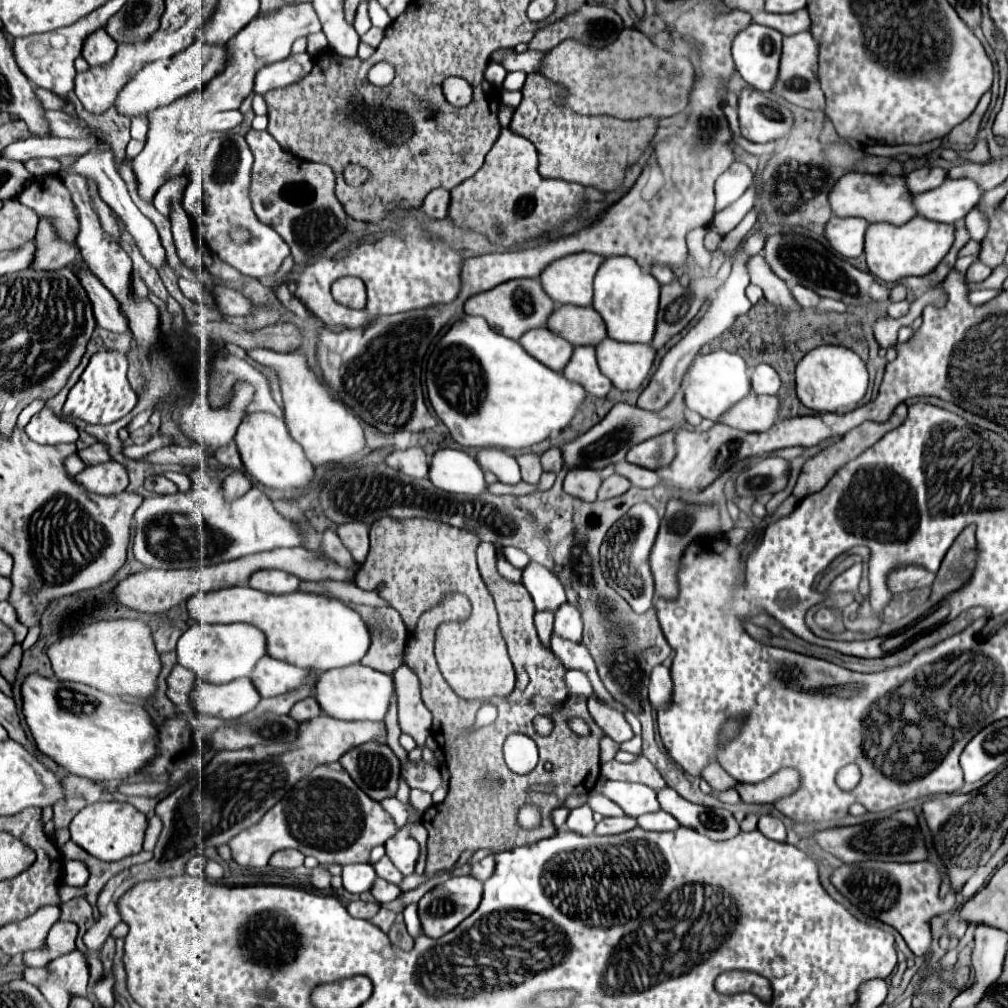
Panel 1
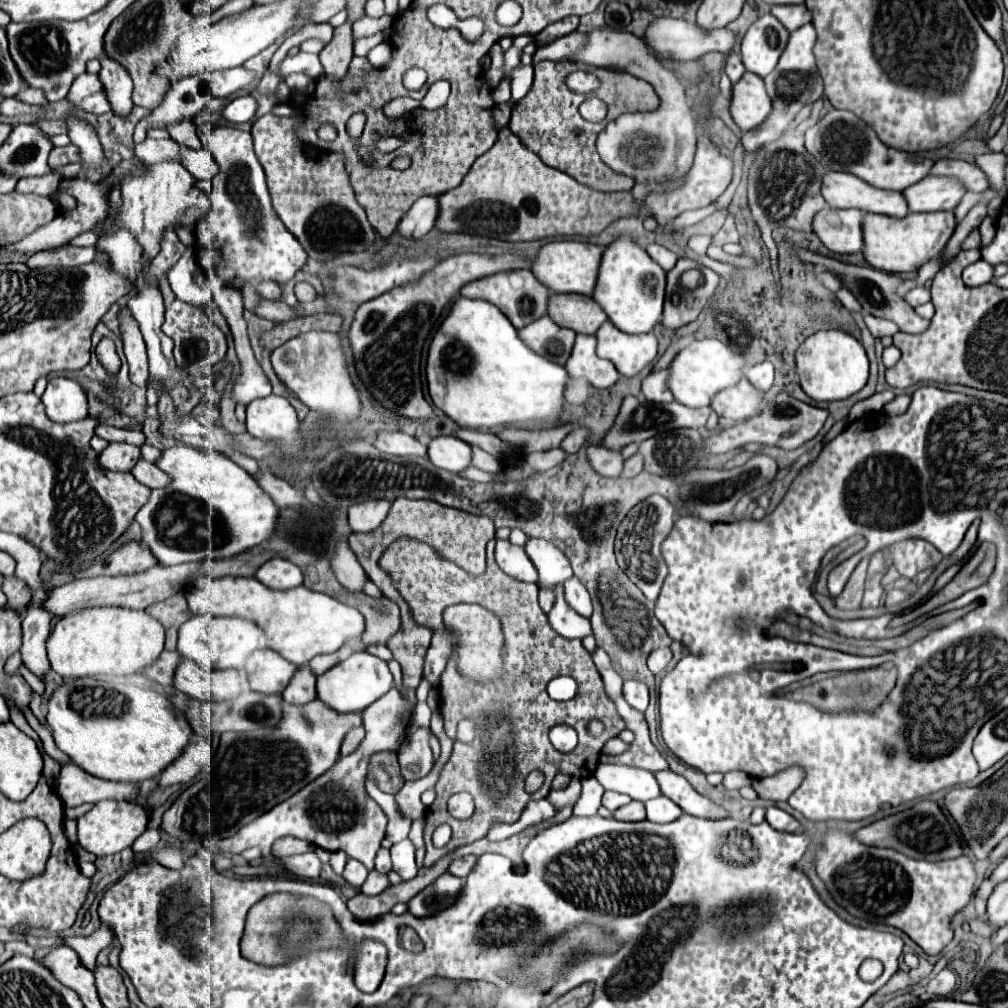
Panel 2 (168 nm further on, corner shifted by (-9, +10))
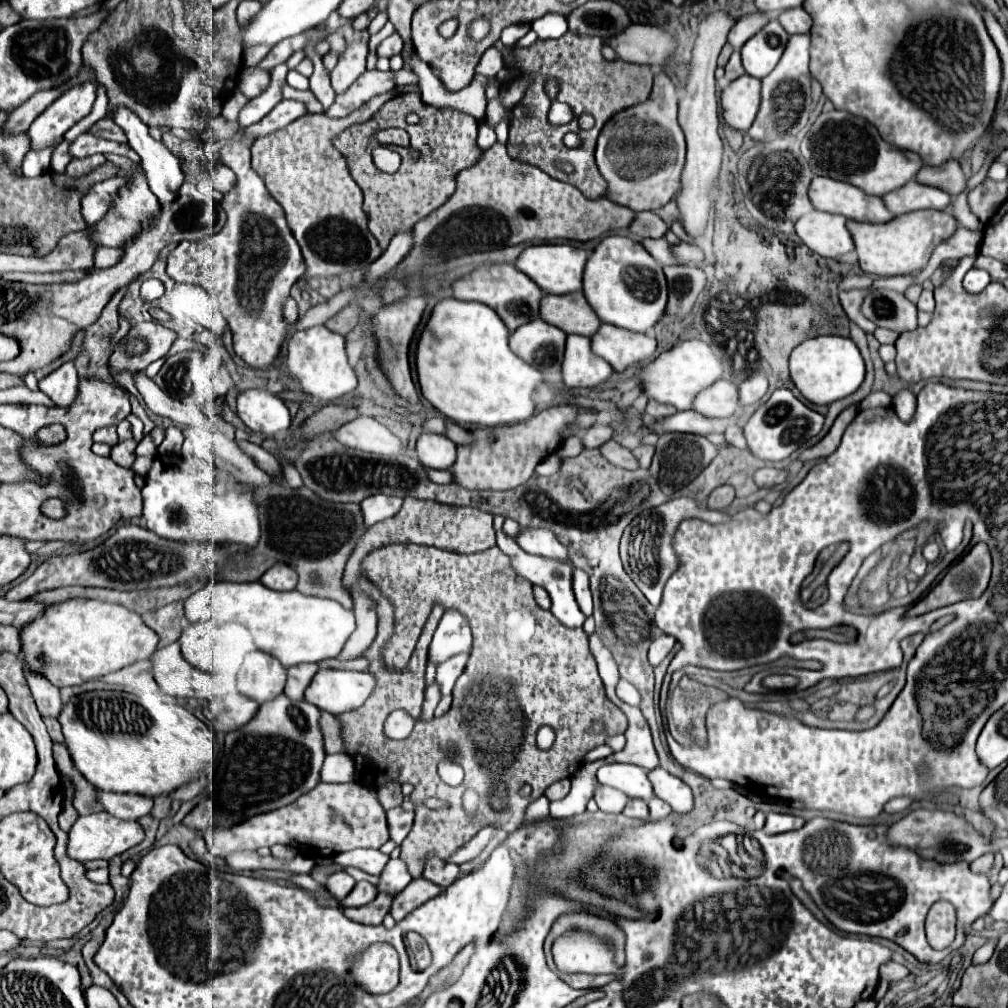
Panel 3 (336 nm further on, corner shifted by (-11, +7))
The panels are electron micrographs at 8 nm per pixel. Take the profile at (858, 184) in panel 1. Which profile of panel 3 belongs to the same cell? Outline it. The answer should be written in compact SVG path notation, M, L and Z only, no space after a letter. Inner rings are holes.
M815 176L809 184L811 204L829 214L843 214L857 222L887 222L893 214L885 208L879 196L869 196L853 184L839 182L833 178Z

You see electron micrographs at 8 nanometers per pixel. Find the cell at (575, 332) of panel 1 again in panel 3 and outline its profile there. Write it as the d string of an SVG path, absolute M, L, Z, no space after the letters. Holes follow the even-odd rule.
M571 292L563 296L545 294L539 304L539 316L565 334L593 336L601 324L597 314L587 304L583 292Z

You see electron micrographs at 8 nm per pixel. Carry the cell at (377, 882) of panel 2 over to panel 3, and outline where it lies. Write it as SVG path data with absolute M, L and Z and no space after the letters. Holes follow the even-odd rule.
M357 882L353 890L341 900L341 908L359 908L369 904L377 896L375 886L371 882Z

